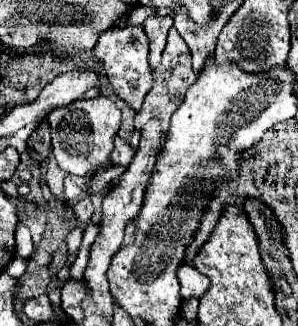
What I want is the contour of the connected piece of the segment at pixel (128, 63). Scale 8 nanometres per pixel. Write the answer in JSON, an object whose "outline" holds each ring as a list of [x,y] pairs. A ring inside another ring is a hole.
{"outline":[[[143,26],[109,29],[99,37],[99,43],[95,45],[93,51],[95,51],[93,57],[97,63],[101,63],[101,71],[109,79],[109,85],[115,91],[115,95],[119,95],[131,109],[141,111],[143,99],[153,87],[153,75],[147,63],[149,45],[147,45],[147,35]]]}

